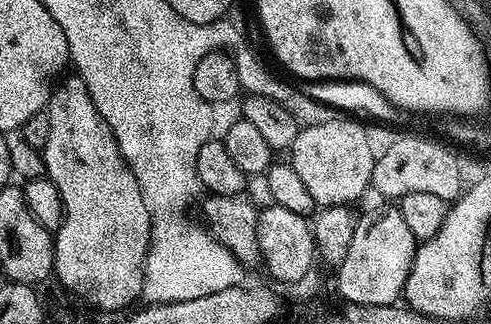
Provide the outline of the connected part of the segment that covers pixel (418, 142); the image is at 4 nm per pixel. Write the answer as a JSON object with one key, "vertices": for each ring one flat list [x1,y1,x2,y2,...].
{"vertices":[[402,135,394,139,374,160,371,188,383,195,383,200,397,201,408,193,420,193,420,189,434,189,436,197,444,197,450,201,450,193,456,187,456,165,460,161,452,161,455,154,445,142,437,138,425,139,422,135]]}

